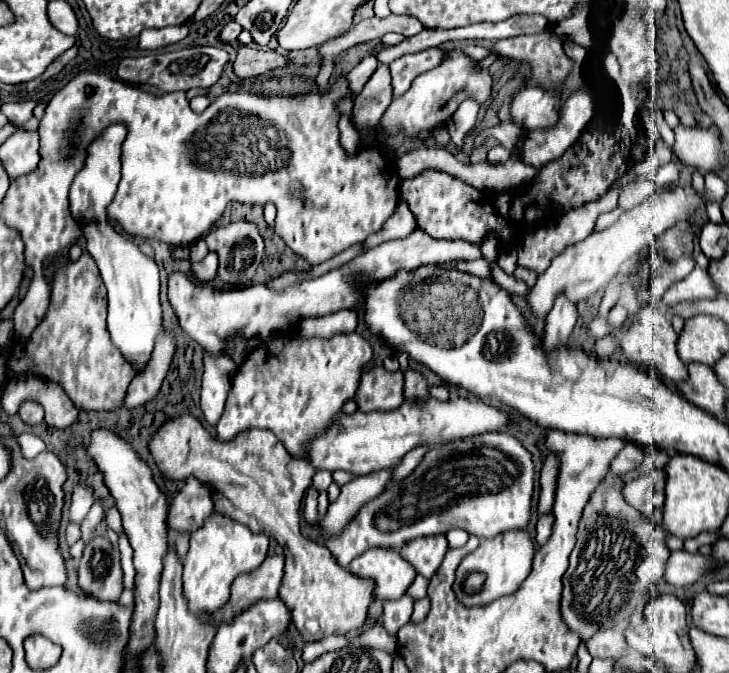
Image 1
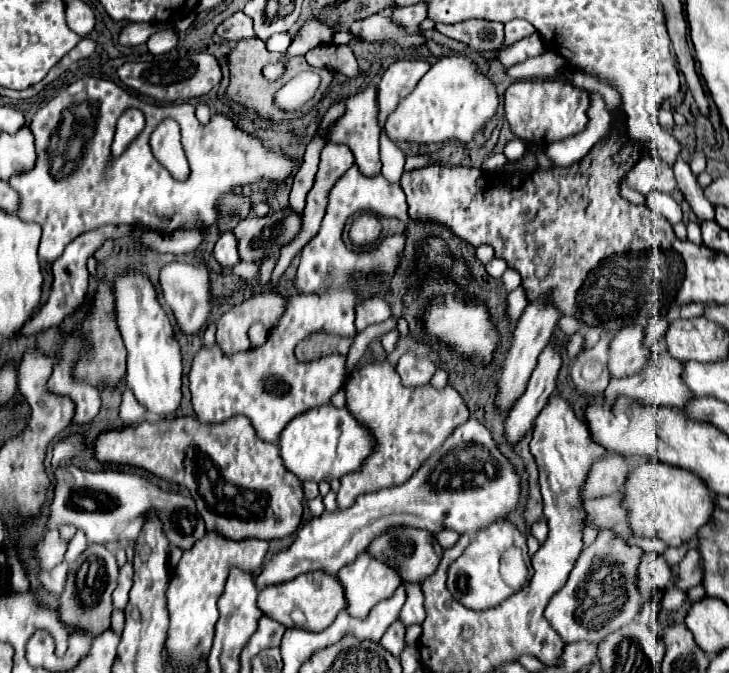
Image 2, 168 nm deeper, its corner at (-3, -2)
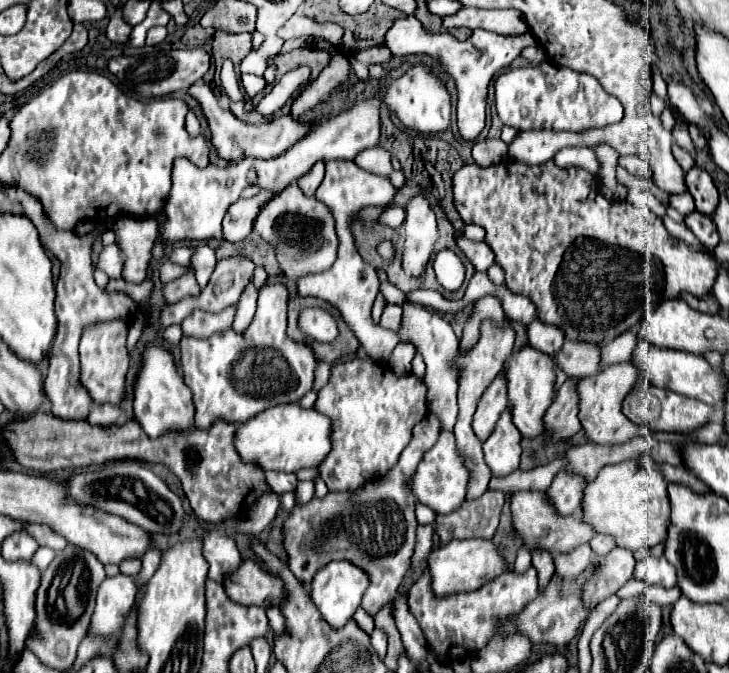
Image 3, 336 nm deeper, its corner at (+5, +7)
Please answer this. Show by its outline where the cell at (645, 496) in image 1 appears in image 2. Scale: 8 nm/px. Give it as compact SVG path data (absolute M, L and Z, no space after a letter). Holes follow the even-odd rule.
M604 496L598 500L584 500L584 526L592 524L598 532L612 530L620 538L630 538L630 528L626 522L626 510L620 508L620 496Z

